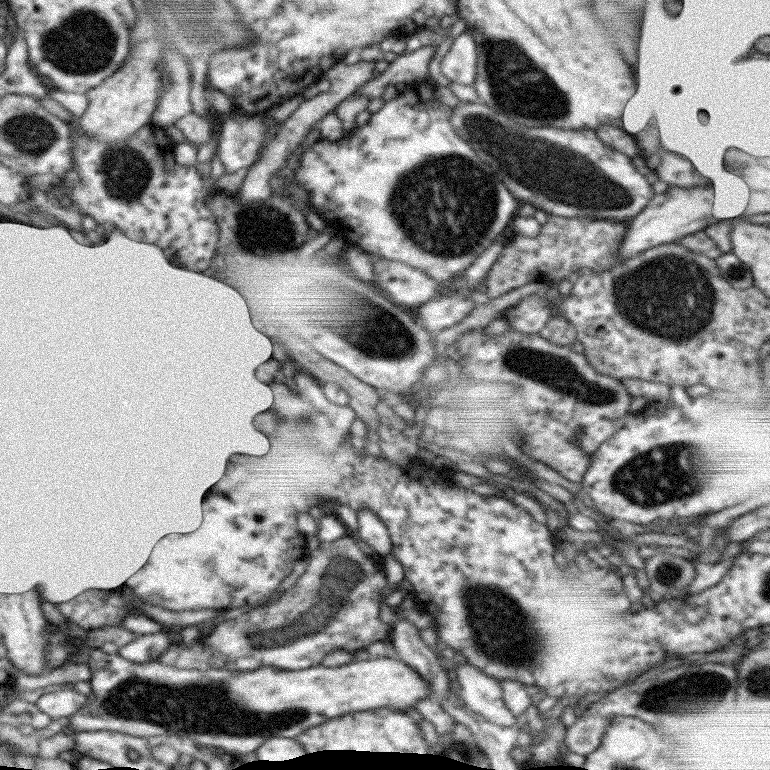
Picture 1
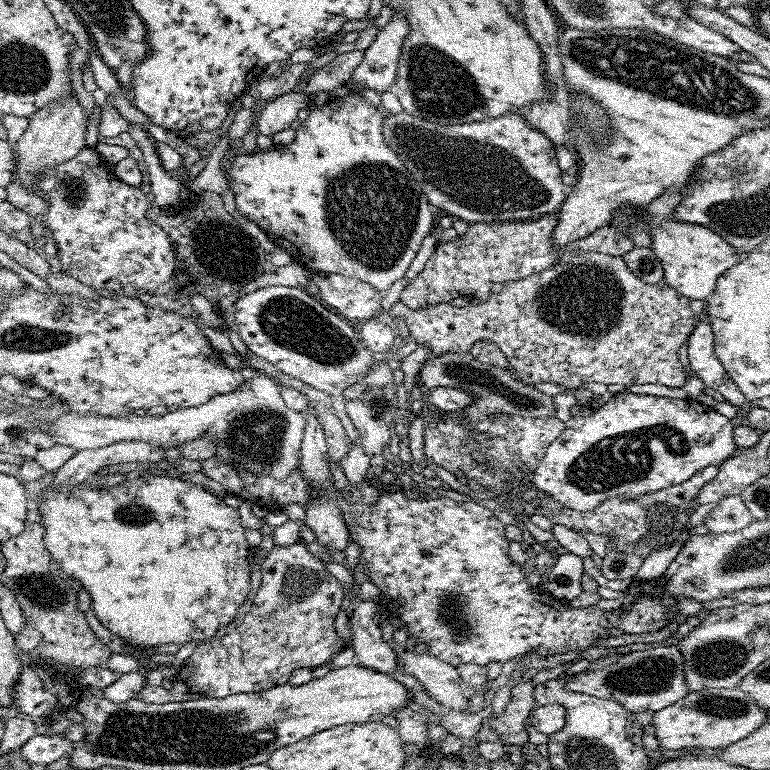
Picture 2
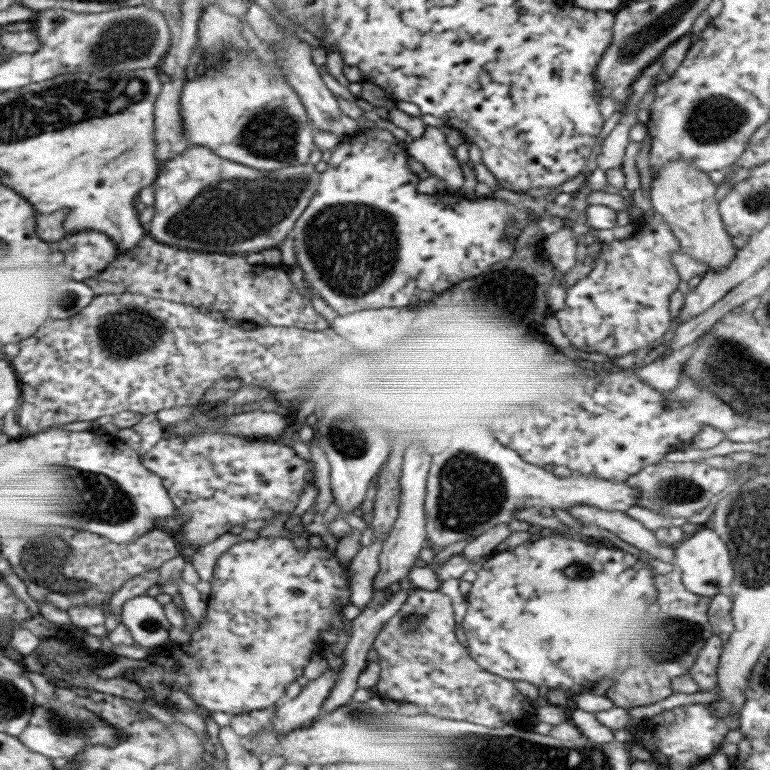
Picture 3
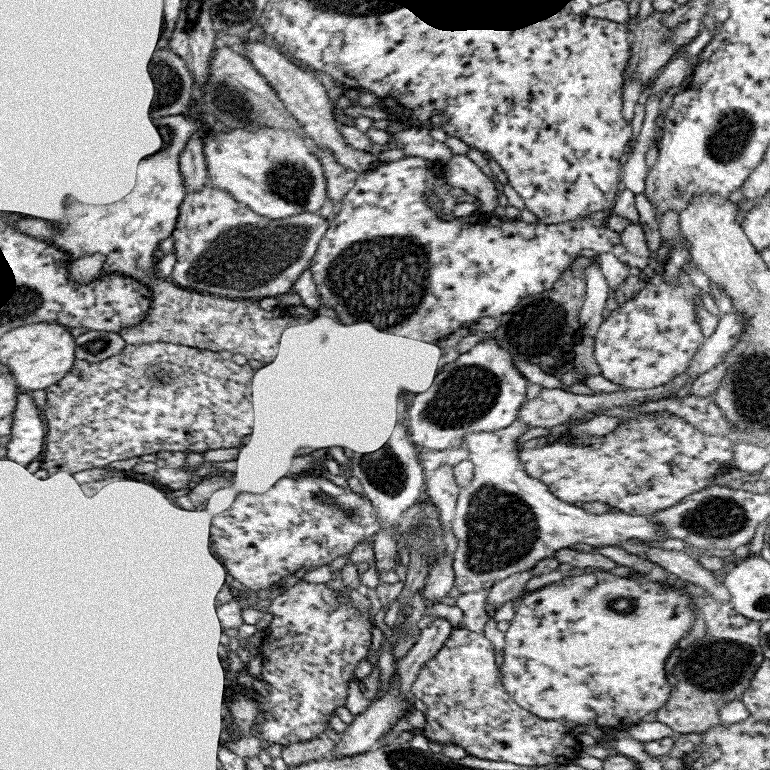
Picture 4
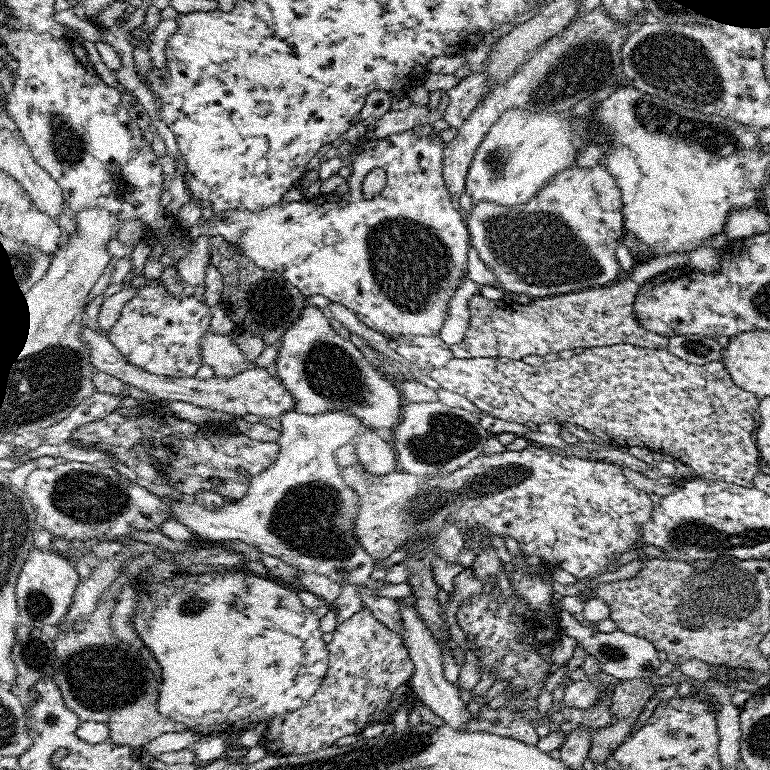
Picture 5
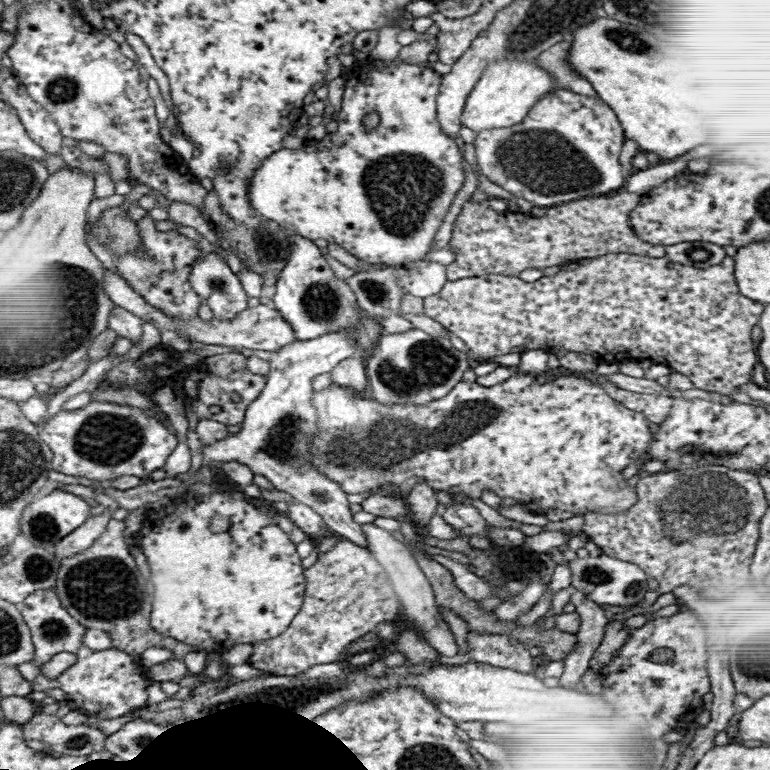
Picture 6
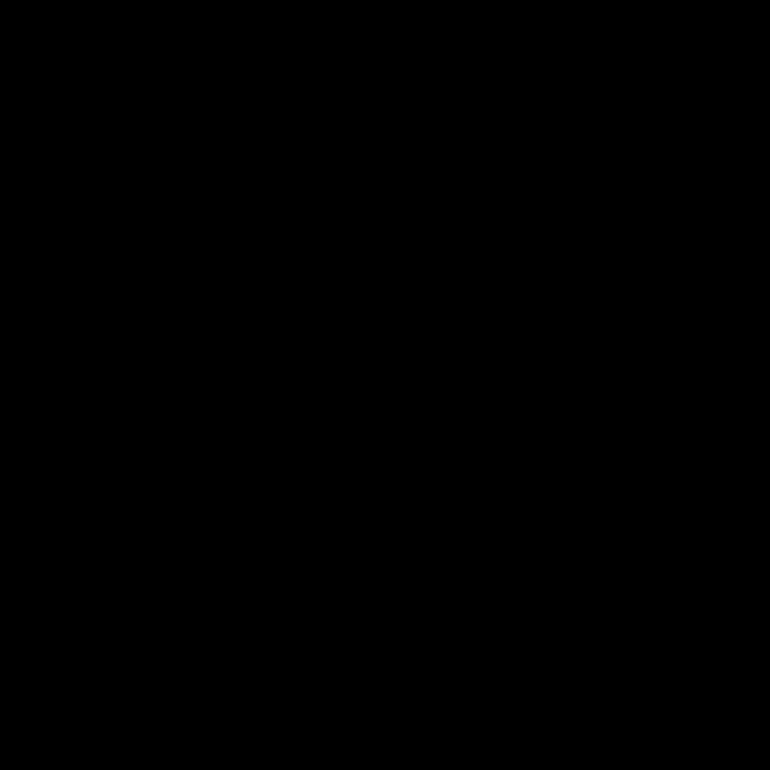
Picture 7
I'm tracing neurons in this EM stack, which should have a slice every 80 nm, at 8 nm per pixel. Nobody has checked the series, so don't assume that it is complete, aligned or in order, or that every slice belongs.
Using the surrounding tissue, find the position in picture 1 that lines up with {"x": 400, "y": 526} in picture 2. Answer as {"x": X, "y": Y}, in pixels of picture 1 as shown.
{"x": 439, "y": 522}

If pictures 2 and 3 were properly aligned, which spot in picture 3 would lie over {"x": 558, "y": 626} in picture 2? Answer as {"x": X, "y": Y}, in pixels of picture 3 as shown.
{"x": 157, "y": 675}

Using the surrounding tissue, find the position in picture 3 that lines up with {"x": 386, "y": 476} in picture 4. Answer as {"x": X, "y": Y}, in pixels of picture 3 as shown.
{"x": 350, "y": 436}

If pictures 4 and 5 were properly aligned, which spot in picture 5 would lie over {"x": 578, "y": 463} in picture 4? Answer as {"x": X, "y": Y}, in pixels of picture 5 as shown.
{"x": 222, "y": 451}

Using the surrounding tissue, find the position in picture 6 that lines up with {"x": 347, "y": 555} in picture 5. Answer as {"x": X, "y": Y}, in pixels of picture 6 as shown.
{"x": 323, "y": 481}

